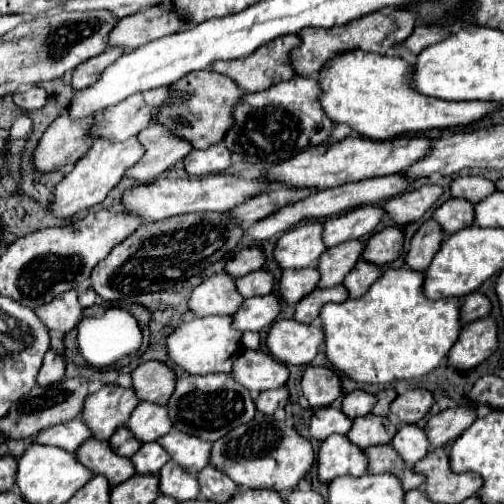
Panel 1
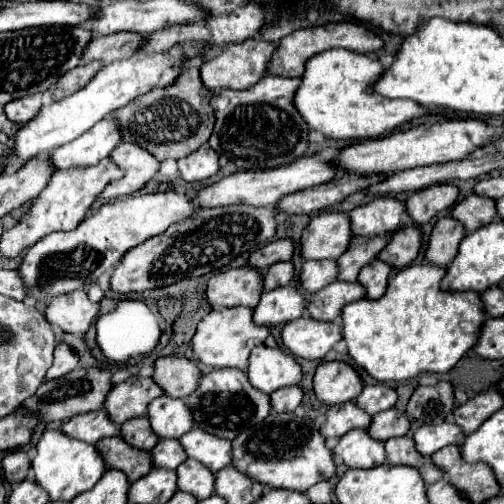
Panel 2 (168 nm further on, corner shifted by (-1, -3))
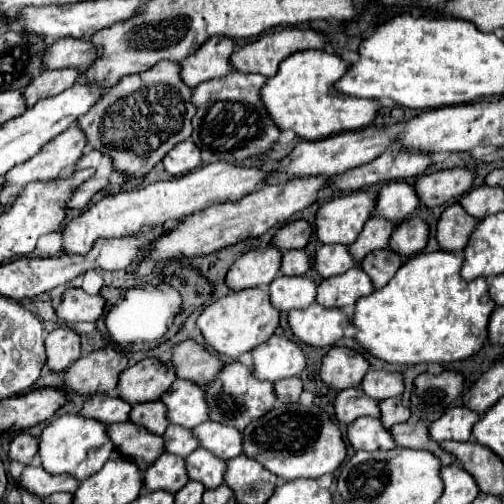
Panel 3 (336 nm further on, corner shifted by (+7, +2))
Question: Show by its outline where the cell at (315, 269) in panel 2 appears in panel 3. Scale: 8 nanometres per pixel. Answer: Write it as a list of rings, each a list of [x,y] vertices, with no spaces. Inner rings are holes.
[[[320,245],[320,247],[316,249],[312,269],[314,269],[322,279],[340,275],[340,273],[348,271],[350,267],[354,267],[354,261],[352,261],[352,257],[350,257],[346,245]]]

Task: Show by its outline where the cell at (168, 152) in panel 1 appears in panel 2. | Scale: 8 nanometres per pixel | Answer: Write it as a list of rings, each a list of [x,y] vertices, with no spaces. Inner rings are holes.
[[[118,144],[110,152],[110,158],[120,170],[124,170],[124,176],[120,180],[110,182],[104,192],[100,192],[98,200],[112,200],[134,194],[158,172],[160,166],[154,156],[148,156],[148,152],[144,152],[144,148],[136,144]]]

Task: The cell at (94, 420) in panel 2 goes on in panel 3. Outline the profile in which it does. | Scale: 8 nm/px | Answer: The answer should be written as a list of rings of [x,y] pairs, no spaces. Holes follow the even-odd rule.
[[[94,395],[84,403],[80,415],[86,419],[96,419],[104,425],[110,425],[118,421],[128,421],[130,409],[132,407],[116,395]]]

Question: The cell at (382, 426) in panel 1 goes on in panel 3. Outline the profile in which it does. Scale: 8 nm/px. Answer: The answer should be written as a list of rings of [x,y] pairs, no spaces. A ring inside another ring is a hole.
[[[392,397],[392,399],[384,399],[378,403],[380,407],[380,421],[384,423],[384,427],[392,427],[396,423],[404,423],[410,417],[410,409],[406,409],[400,401],[400,397]]]

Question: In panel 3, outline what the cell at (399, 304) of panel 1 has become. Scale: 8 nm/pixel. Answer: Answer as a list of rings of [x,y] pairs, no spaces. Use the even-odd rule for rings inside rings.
[[[434,251],[434,253],[420,253],[420,255],[414,255],[410,257],[402,267],[400,271],[396,271],[396,275],[388,281],[386,287],[382,289],[376,289],[372,295],[366,295],[362,299],[356,301],[356,307],[354,307],[354,315],[352,315],[352,325],[356,327],[356,343],[360,343],[372,357],[380,359],[380,361],[386,361],[390,365],[418,365],[418,363],[452,363],[452,361],[462,361],[462,359],[468,359],[470,355],[478,353],[488,331],[486,331],[486,325],[488,325],[488,317],[494,309],[494,301],[490,299],[488,295],[488,285],[486,285],[486,279],[474,279],[474,281],[464,281],[460,277],[460,265],[462,265],[462,257],[456,257],[454,253],[446,253],[446,251]]]

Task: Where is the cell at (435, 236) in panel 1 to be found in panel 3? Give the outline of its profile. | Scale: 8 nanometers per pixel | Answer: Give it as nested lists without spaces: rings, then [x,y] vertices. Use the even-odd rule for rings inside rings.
[[[458,203],[444,209],[436,225],[436,241],[440,249],[448,253],[460,253],[468,243],[468,237],[476,225],[476,219],[470,217]]]

